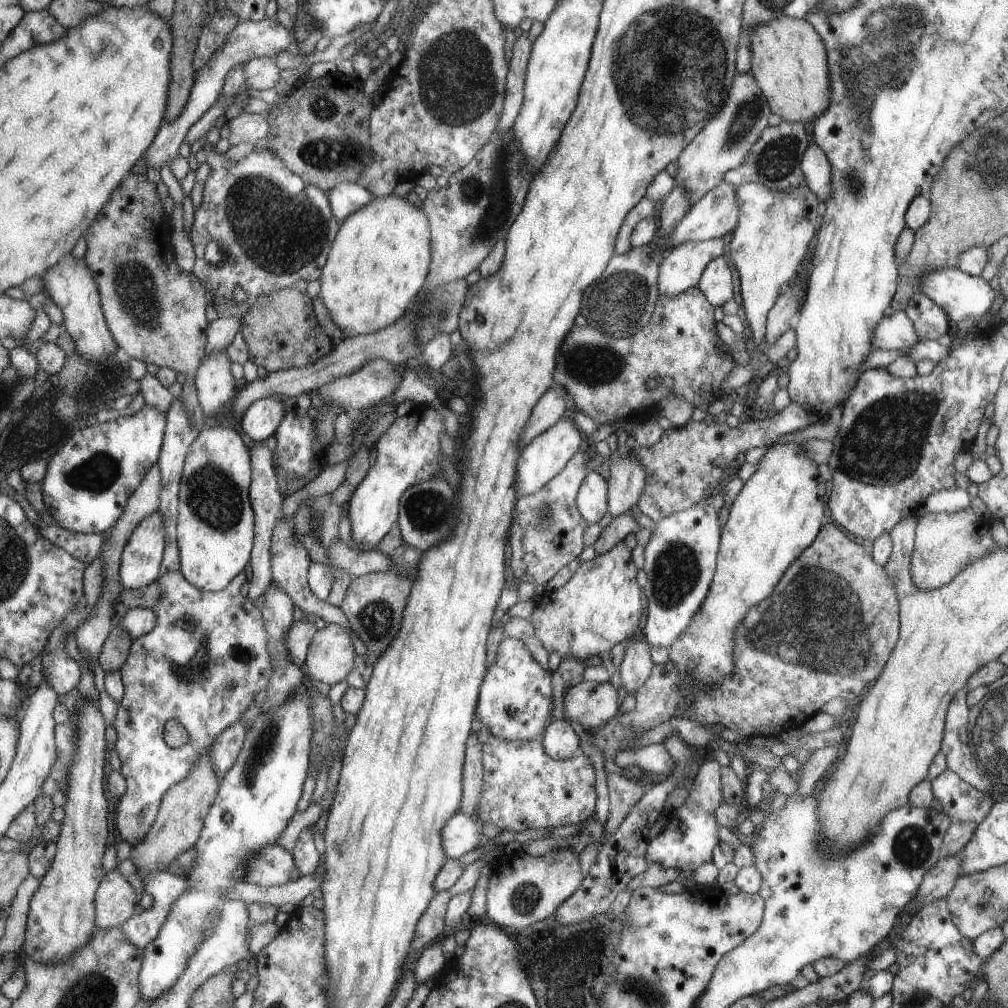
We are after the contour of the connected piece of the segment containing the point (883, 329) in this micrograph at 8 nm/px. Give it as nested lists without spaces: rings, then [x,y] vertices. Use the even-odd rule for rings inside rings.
[[[893,311],[891,316],[883,318],[875,327],[871,346],[881,350],[899,350],[914,345],[918,341],[910,319],[904,311]]]

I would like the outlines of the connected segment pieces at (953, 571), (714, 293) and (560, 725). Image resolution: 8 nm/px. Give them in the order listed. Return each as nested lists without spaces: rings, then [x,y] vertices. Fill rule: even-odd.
[[[969,506],[951,514],[940,512],[918,516],[914,532],[909,576],[912,583],[921,590],[933,590],[947,584],[969,562],[983,556],[995,546],[991,540],[989,522],[982,516],[977,516]]]
[[[725,257],[714,258],[704,269],[696,287],[713,307],[721,307],[731,298],[731,270]]]
[[[565,719],[549,723],[540,741],[545,753],[553,759],[567,759],[579,753],[580,740]]]

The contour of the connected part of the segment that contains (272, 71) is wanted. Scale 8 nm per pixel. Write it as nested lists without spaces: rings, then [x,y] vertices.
[[[267,57],[249,59],[243,64],[244,84],[247,84],[255,93],[269,88],[277,88],[281,81],[279,72],[273,59]]]

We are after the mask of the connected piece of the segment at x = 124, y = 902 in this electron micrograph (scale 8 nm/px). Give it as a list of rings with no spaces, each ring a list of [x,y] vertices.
[[[116,868],[106,872],[96,895],[96,927],[119,928],[133,916],[137,902],[133,888],[127,883],[124,872]]]

